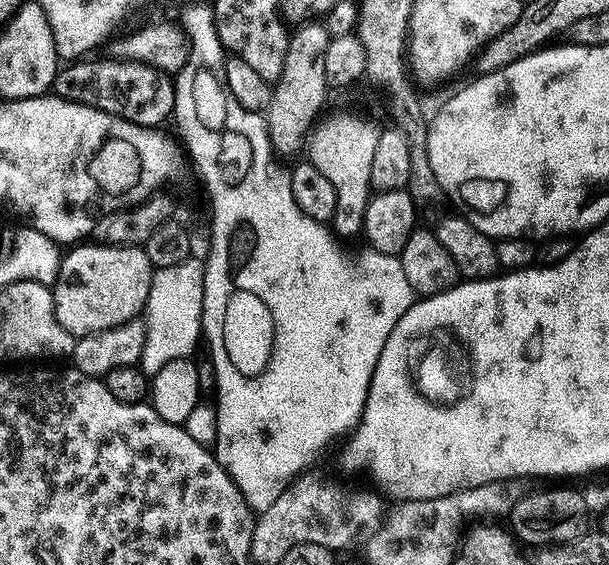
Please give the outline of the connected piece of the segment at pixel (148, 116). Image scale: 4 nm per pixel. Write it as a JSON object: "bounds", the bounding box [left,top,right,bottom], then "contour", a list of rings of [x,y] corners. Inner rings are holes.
{"bounds":[52,58,176,126],"contour":[[[108,58],[109,60],[89,60],[69,62],[58,71],[53,81],[52,91],[63,100],[75,100],[98,108],[114,118],[120,118],[133,126],[154,126],[169,120],[174,115],[176,90],[174,77],[165,70],[146,70],[144,60],[128,58]]]}

